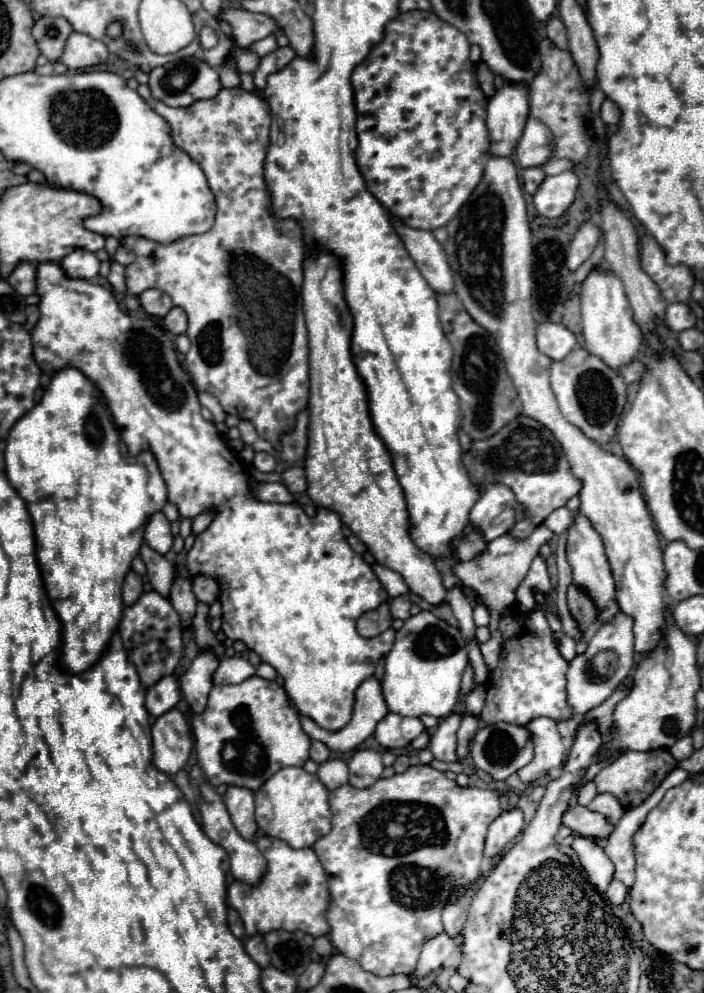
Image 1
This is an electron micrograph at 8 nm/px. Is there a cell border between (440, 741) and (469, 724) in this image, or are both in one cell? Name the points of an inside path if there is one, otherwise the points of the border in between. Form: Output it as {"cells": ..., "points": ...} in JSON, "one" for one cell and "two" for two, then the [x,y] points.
{"cells":"two","points":[[461,760],[459,758],[459,755],[457,754],[457,734],[460,728],[462,715]]}

